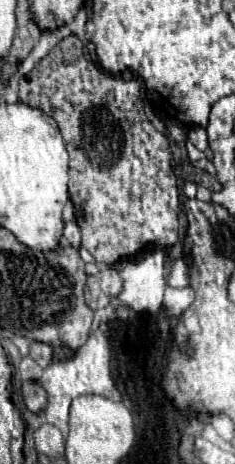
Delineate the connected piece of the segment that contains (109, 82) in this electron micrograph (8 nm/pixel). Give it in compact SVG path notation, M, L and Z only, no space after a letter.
M69 35L65 37L59 45L55 45L37 65L31 73L27 73L21 81L19 81L19 101L30 105L35 108L41 109L43 113L51 115L57 125L59 125L59 131L63 135L63 141L65 141L65 147L67 147L67 153L69 153L69 195L75 203L75 215L77 215L77 223L79 223L79 229L81 229L81 235L83 235L83 241L81 245L89 249L89 253L95 257L97 263L107 263L107 265L113 265L117 263L117 259L121 257L127 257L127 255L135 255L140 252L147 245L154 245L156 248L167 249L167 247L173 246L178 241L179 220L178 215L180 211L179 200L179 186L177 177L172 167L172 153L169 149L169 141L163 133L159 133L151 121L147 119L143 105L141 105L141 99L139 99L139 91L143 90L144 84L139 79L131 79L129 81L123 80L121 77L111 75L111 73L105 73L103 69L97 69L91 61L85 59L83 55L83 45L81 41L75 37L75 35Z

